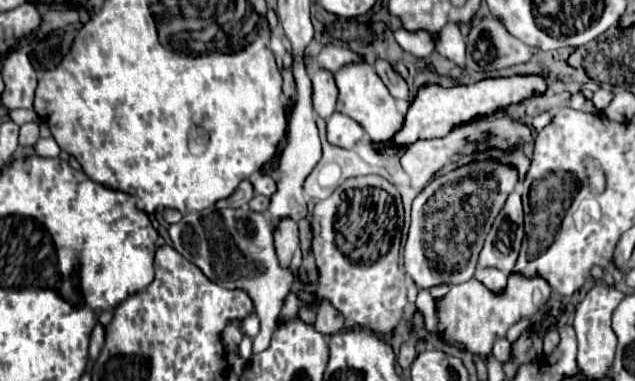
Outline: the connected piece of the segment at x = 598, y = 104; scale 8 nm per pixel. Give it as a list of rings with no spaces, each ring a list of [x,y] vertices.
[[[599,87],[595,93],[593,93],[593,105],[595,105],[595,109],[597,111],[605,111],[607,109],[607,105],[611,103],[611,99],[613,99],[613,91],[611,89],[607,89],[607,87]]]

